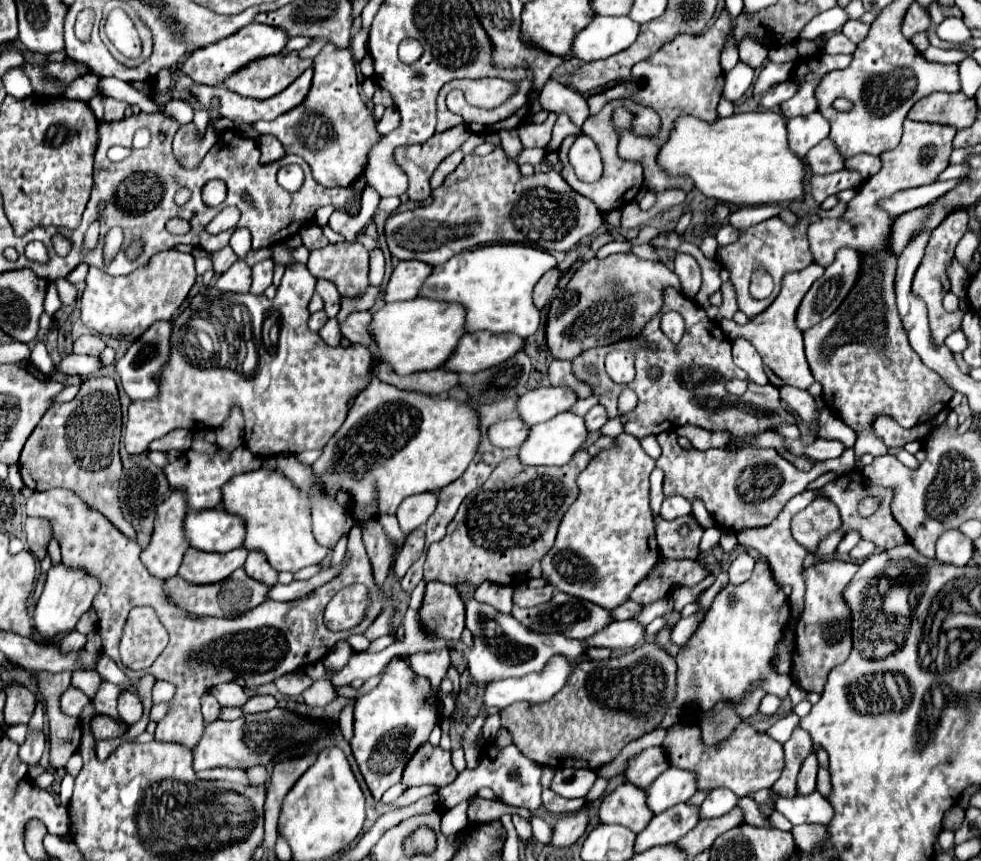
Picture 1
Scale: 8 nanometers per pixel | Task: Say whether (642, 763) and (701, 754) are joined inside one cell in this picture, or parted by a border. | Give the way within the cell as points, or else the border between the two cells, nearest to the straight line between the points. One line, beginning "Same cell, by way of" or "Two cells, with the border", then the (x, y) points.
Two cells, with the border (661, 746), (661, 750), (664, 750), (665, 758), (668, 758), (669, 766)

